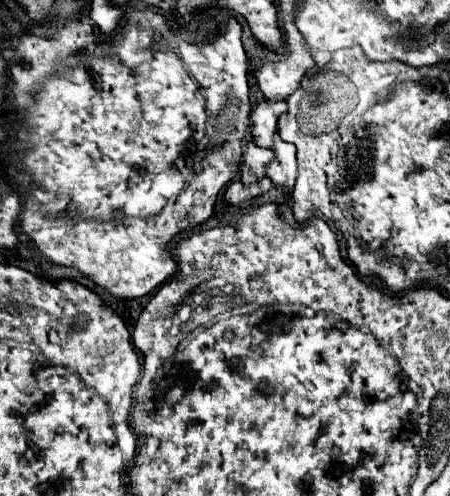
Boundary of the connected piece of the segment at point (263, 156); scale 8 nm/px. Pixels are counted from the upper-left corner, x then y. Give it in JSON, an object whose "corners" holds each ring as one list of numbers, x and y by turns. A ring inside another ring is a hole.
{"corners":[[254,138,242,140,242,164,240,164,240,178,244,182,254,182,262,178,266,172,266,164,274,158,274,152,270,148,262,148,254,142]]}

